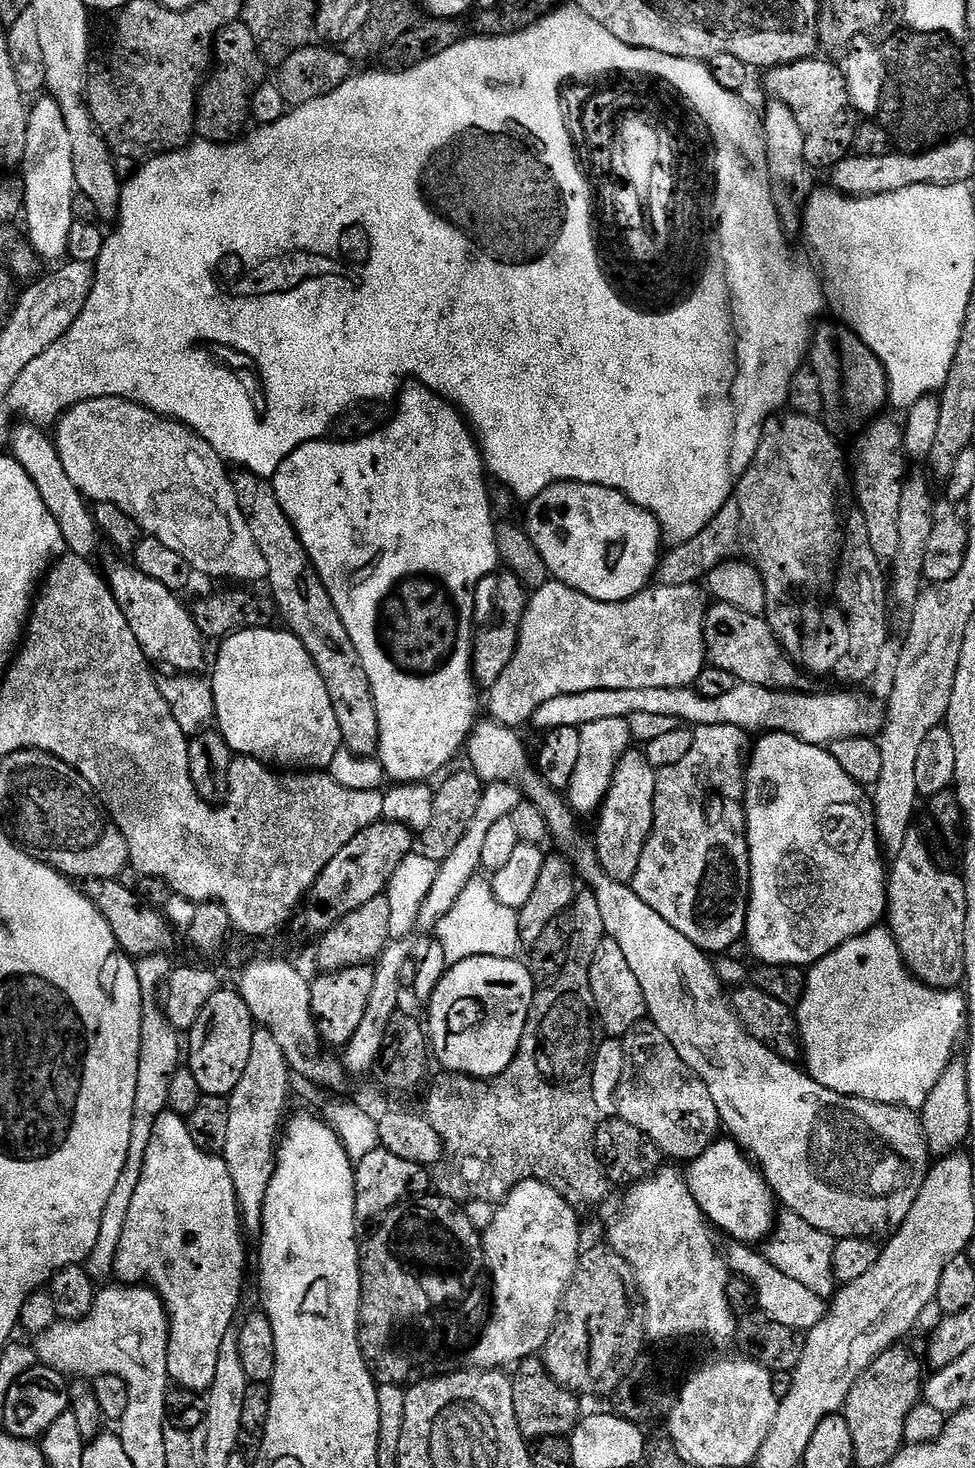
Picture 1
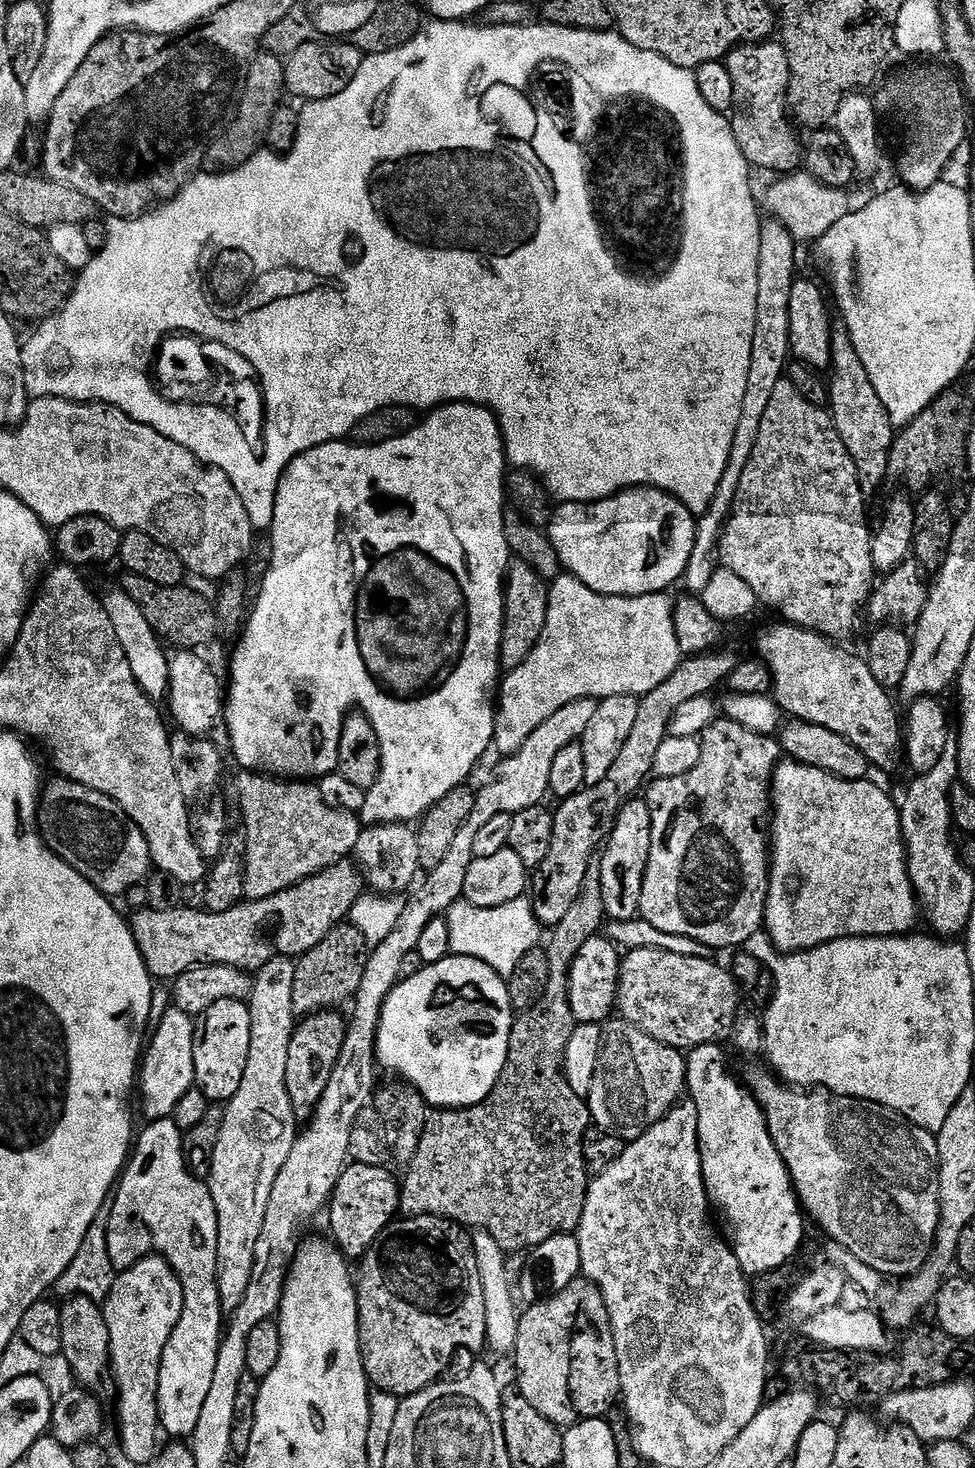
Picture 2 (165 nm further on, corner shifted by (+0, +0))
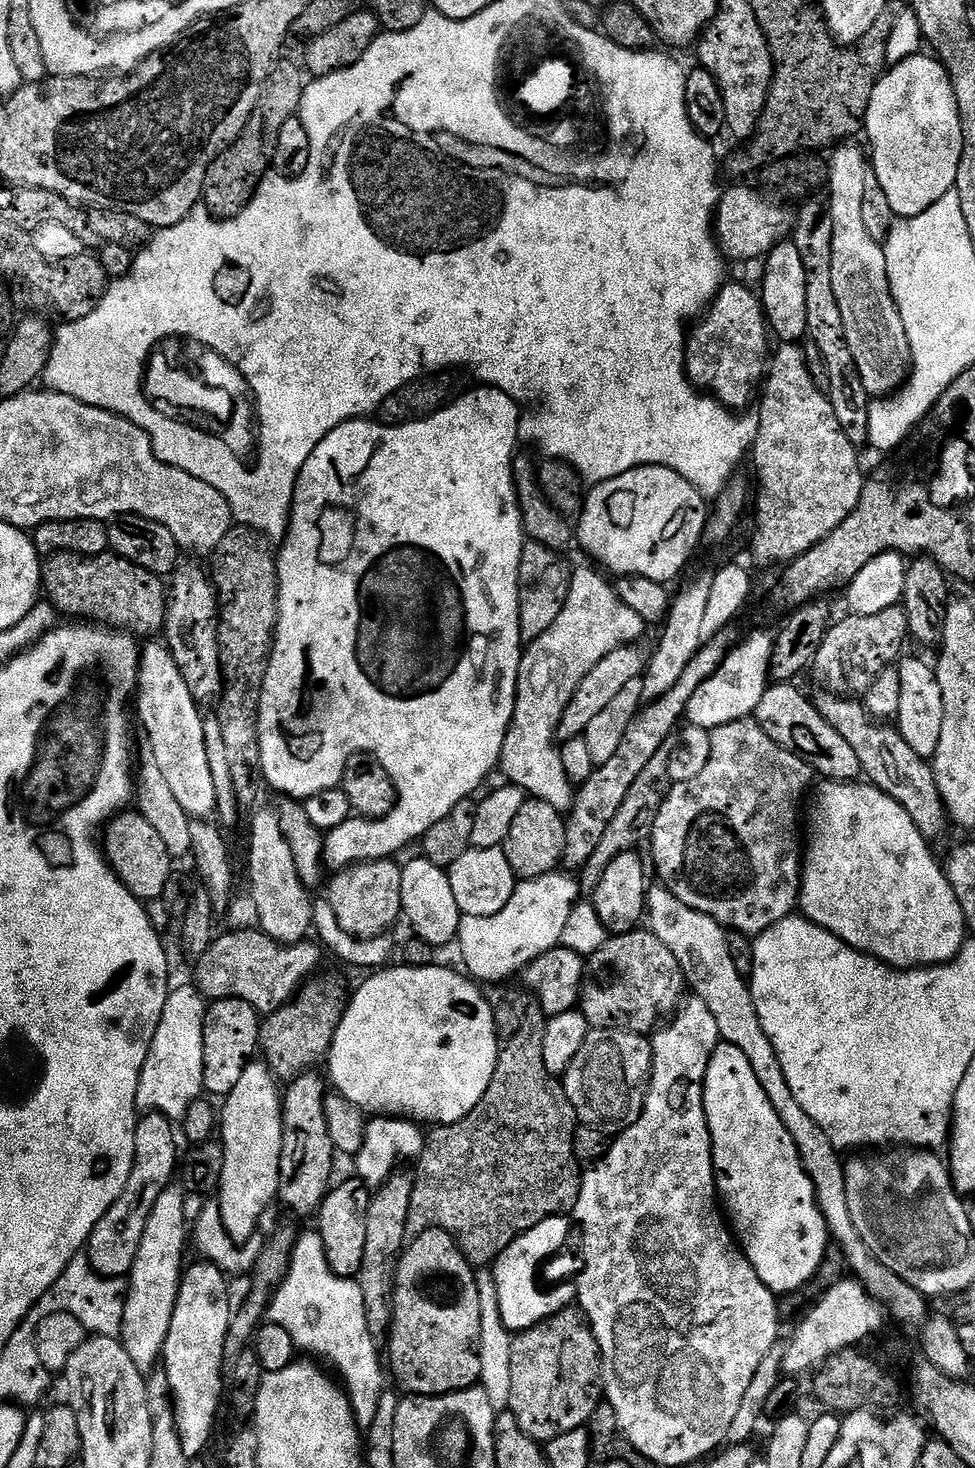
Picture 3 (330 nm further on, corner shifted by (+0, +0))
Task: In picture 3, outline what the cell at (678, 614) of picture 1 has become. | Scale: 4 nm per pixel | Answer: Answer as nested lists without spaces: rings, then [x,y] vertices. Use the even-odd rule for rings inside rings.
[[[592,568],[572,572],[570,594],[566,594],[562,614],[558,614],[554,626],[550,626],[542,638],[523,649],[514,718],[508,727],[498,765],[509,785],[521,788],[529,797],[546,802],[561,814],[571,809],[574,795],[574,786],[566,778],[566,770],[562,770],[559,747],[554,746],[562,714],[586,674],[590,674],[602,658],[619,648],[635,645],[635,640],[646,632],[642,618],[618,598],[615,587],[607,584],[599,576],[601,573]]]

